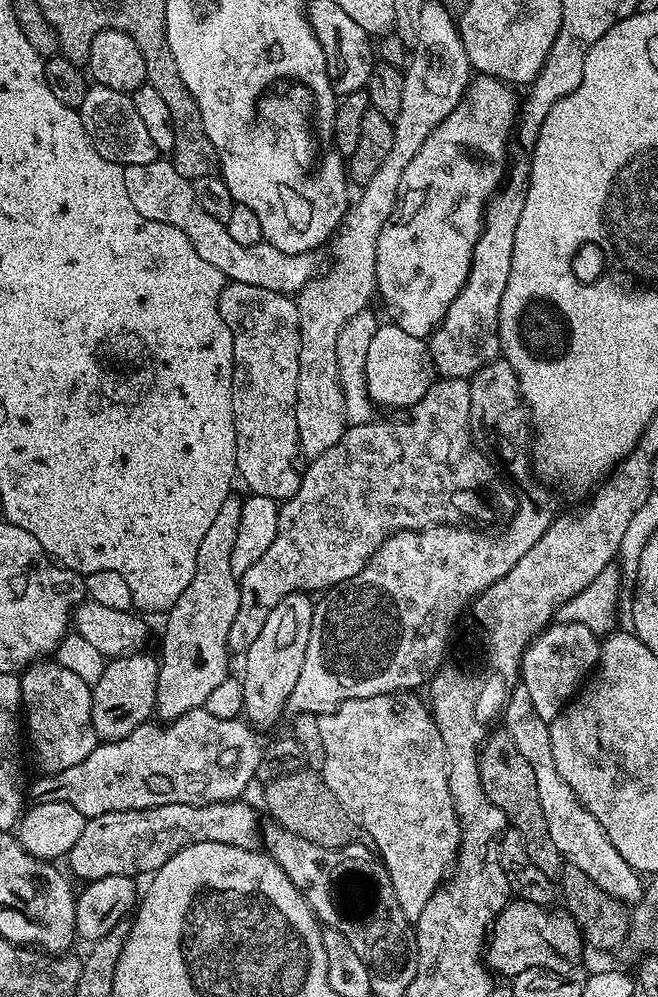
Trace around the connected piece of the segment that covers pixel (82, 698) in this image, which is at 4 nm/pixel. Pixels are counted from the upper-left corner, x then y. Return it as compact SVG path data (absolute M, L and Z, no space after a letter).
M41 658L19 673L22 720L26 725L26 744L36 755L36 764L44 774L78 766L95 750L98 737L92 721L92 689L55 659Z

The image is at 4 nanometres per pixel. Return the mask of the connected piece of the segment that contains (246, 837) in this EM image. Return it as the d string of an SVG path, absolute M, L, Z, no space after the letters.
M243 799L214 802L213 804L171 804L170 806L154 806L142 810L126 810L125 812L107 812L85 819L82 835L78 842L68 851L67 871L78 876L82 882L91 882L98 878L111 876L131 876L140 878L143 872L155 874L178 850L190 846L193 842L226 842L226 846L242 846L256 848L262 832L256 828L256 812Z

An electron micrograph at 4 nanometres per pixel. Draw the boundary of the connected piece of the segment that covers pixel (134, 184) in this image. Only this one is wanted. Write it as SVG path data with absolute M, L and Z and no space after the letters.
M159 158L145 165L125 167L124 181L126 194L130 194L130 202L134 202L134 210L138 210L142 218L182 230L190 238L194 250L198 250L198 255L210 262L210 266L218 266L218 270L222 270L222 274L231 282L246 282L246 286L262 286L262 290L274 290L284 296L292 296L301 292L317 275L317 257L313 253L286 254L267 242L254 246L241 246L239 242L234 242L228 233L227 223L210 218L210 214L198 206L192 181L182 178L182 174L174 170L171 159Z

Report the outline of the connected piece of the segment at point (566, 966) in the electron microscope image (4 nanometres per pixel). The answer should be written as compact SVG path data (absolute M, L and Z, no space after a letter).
M519 898L509 899L486 937L486 964L497 977L511 978L527 968L567 974L577 967L576 959L586 948L580 927L572 916L552 911L556 910Z

